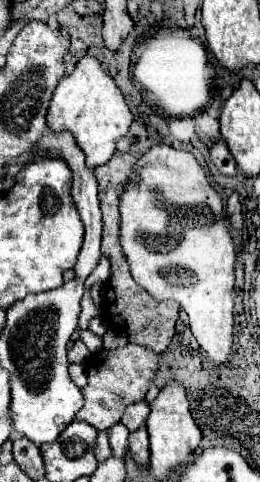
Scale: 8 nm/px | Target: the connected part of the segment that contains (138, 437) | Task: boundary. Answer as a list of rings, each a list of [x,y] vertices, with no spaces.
[[[140,428],[140,430],[136,430],[136,432],[130,434],[128,448],[130,448],[132,460],[138,466],[144,466],[148,462],[148,458],[150,458],[150,446],[148,446],[148,432],[146,432],[146,428]]]

